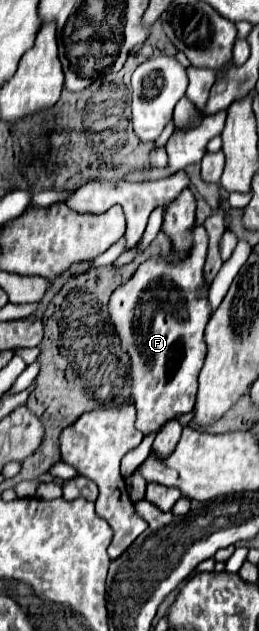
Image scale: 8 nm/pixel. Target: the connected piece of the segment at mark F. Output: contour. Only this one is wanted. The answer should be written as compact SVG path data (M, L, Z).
M195 227L193 249L185 261L173 263L171 259L163 259L163 257L149 259L137 269L137 273L127 283L123 283L111 295L111 303L109 303L111 321L115 323L115 331L121 339L123 351L131 357L131 389L137 407L135 427L143 435L159 433L165 423L193 411L195 395L197 395L197 375L207 355L203 331L211 315L211 307L207 299L197 297L197 289L203 287L205 255L207 255L207 233L203 227Z

